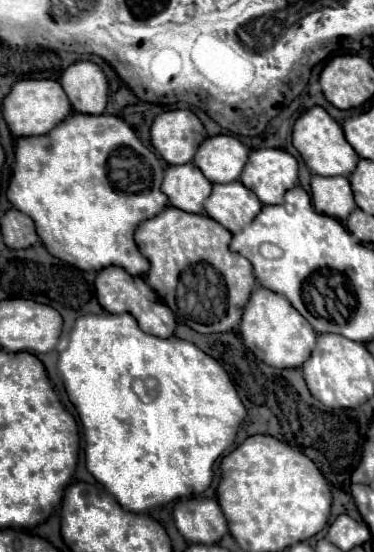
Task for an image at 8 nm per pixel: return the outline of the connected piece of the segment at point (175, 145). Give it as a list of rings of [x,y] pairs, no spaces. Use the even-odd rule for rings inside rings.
[[[187,109],[161,113],[151,125],[151,145],[169,165],[191,163],[203,139],[199,117]]]

